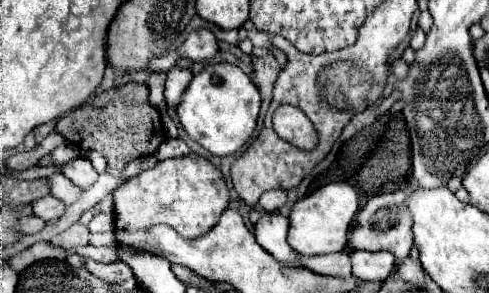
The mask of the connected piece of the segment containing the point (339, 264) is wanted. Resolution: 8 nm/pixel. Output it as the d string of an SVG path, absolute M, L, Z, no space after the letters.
M345 251L321 255L321 257L303 257L305 267L317 275L325 277L349 277L351 275L351 257Z

